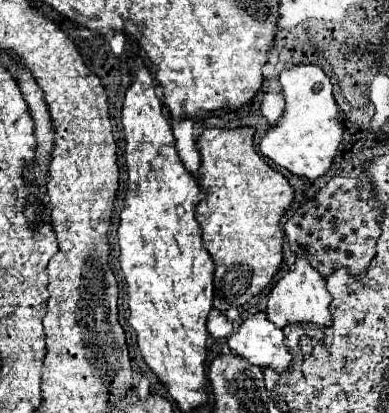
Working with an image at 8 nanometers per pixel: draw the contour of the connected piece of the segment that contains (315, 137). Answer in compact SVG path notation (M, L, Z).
M293 64L279 74L279 82L285 92L285 110L277 124L265 132L259 150L291 174L311 180L319 178L333 164L335 152L343 140L343 128L337 120L339 106L335 104L329 76L315 64Z

